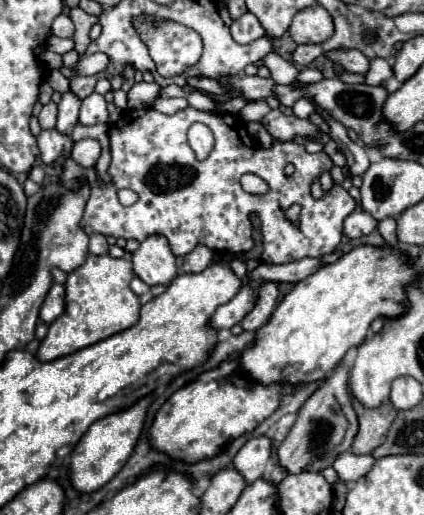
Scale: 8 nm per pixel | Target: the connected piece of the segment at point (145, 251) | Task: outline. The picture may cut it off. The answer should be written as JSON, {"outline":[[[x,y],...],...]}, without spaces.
{"outline":[[[149,236],[141,242],[141,246],[133,252],[133,272],[145,284],[169,284],[177,276],[175,256],[167,244],[165,236]]]}

